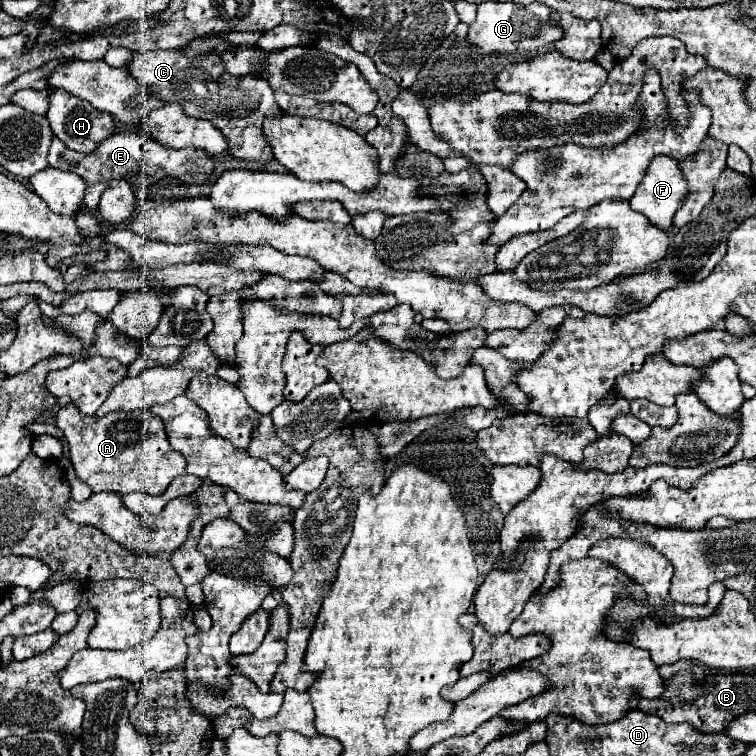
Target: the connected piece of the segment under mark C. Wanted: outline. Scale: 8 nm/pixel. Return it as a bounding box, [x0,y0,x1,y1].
[127,50,281,162]

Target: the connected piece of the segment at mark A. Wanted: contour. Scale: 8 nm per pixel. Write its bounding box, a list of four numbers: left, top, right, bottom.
[55,404,185,496]

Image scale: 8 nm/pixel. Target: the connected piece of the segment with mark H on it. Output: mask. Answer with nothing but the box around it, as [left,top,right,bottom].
[47,88,115,154]

